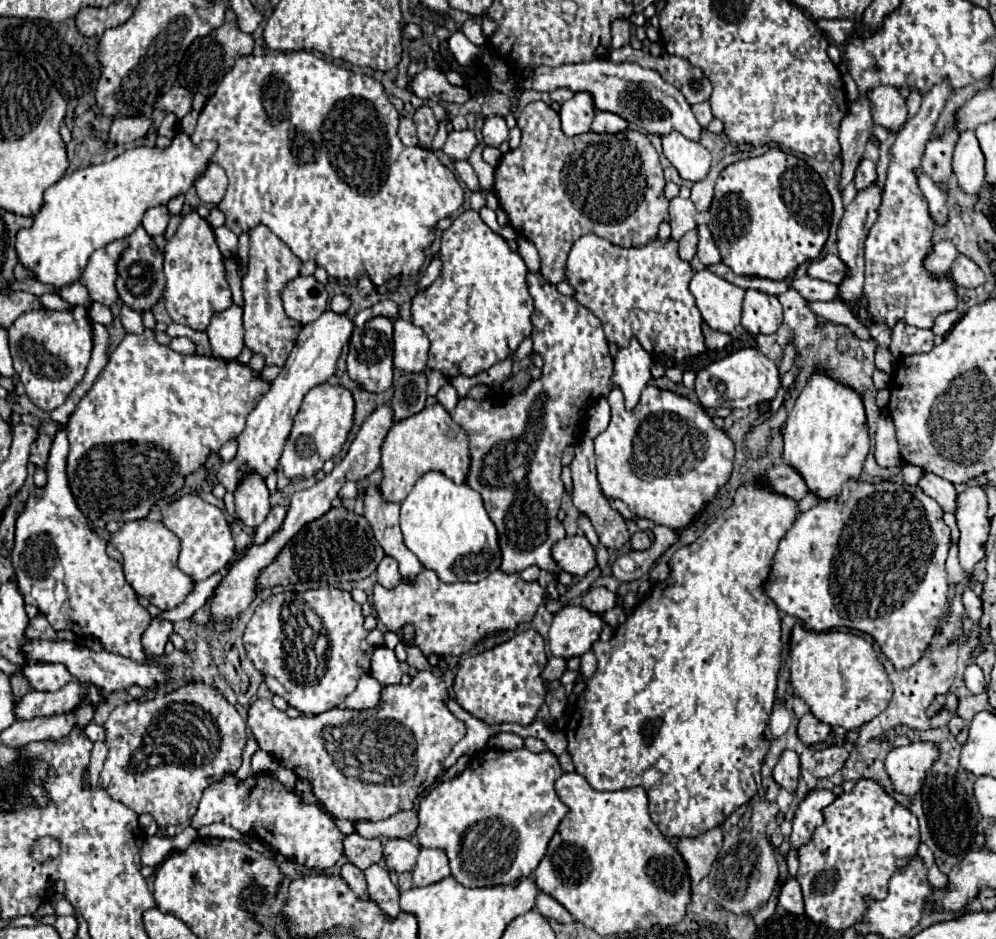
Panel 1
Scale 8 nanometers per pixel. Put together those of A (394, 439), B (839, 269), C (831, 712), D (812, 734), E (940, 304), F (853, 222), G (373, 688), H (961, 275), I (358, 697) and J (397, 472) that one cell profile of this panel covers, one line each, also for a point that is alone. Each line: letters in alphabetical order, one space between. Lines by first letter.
A J
B
C
D
E
F
G I
H

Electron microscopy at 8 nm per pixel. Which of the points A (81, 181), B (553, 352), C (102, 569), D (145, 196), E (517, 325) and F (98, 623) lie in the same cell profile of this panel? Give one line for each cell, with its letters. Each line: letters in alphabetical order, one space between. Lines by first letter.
A D
B
C F
E

